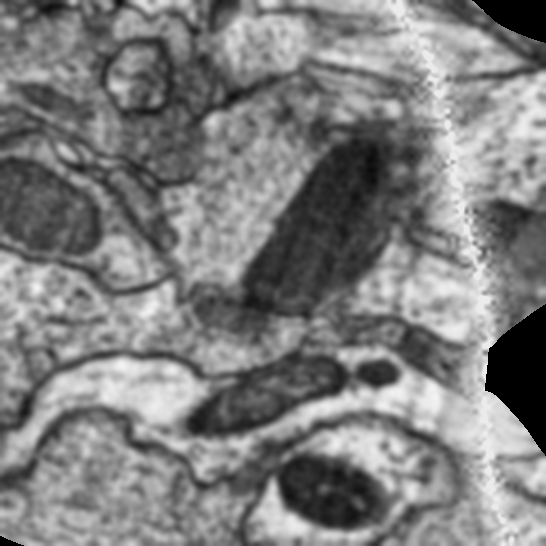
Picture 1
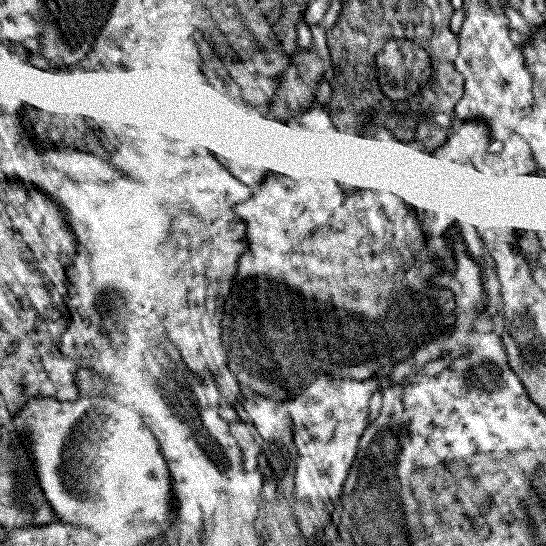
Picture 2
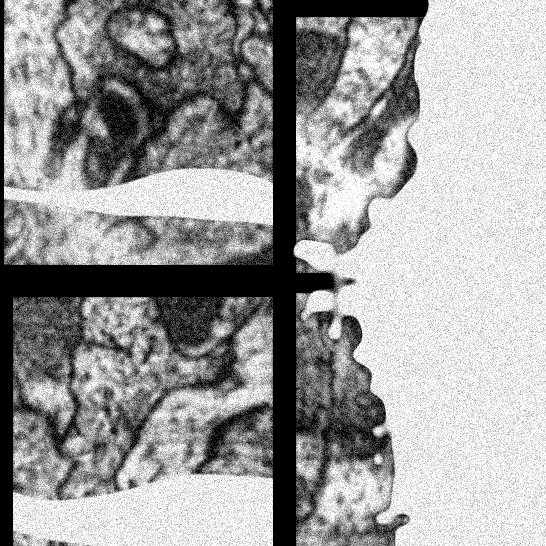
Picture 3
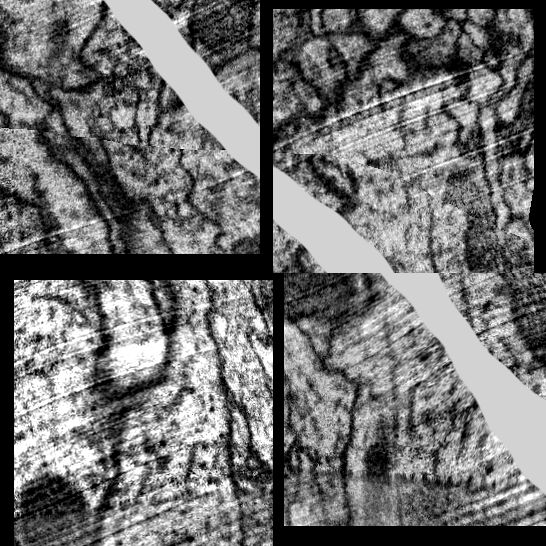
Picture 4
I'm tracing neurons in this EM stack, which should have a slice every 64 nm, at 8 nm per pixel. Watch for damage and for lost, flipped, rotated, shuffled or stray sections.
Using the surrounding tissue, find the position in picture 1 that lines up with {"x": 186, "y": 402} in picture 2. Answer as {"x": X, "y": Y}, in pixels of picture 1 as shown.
{"x": 325, "y": 372}

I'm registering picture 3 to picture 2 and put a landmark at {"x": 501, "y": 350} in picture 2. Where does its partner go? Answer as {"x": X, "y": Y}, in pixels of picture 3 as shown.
{"x": 338, "y": 385}

